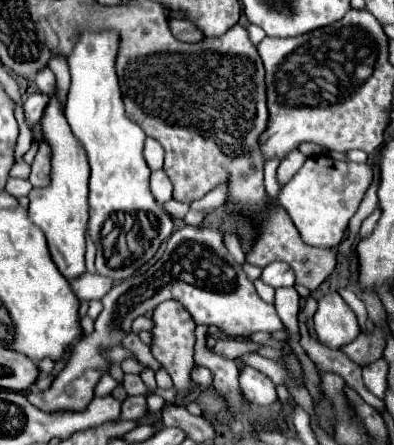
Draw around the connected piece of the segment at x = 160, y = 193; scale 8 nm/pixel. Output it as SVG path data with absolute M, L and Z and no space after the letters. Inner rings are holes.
M162 169L152 171L152 175L150 175L150 191L152 191L152 195L154 195L154 199L158 203L166 203L166 201L172 199L172 183L170 183L168 175Z

